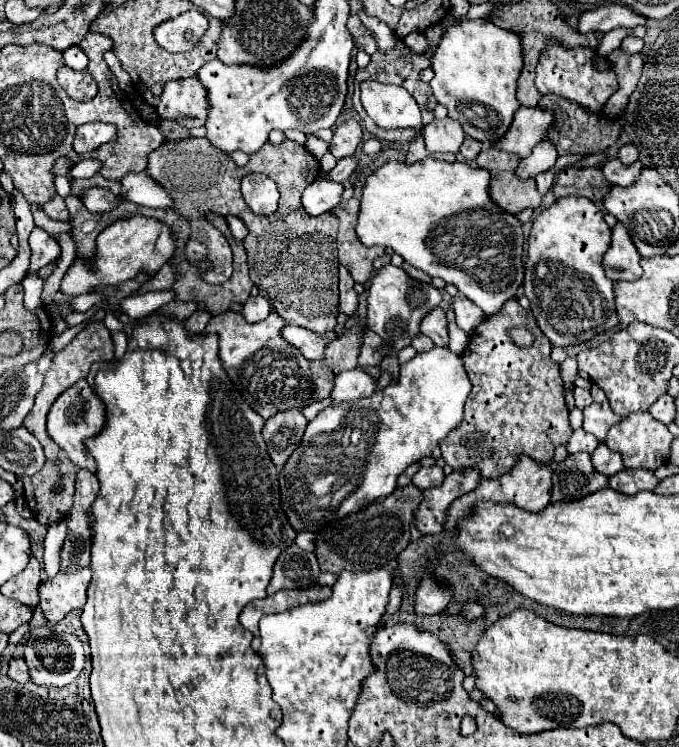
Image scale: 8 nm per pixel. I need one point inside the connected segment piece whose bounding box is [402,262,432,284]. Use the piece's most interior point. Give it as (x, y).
(413, 272)

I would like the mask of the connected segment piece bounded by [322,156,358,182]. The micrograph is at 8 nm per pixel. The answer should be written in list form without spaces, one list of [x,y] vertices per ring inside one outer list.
[[[348,156],[348,158],[338,160],[338,164],[336,164],[336,168],[334,168],[332,172],[322,174],[322,176],[328,176],[328,178],[334,180],[334,182],[344,182],[346,178],[350,178],[350,174],[352,174],[356,168],[358,168],[358,158],[356,158],[356,156]]]

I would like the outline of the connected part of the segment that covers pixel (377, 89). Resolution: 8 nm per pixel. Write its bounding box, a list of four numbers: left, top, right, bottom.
[362,82,423,130]

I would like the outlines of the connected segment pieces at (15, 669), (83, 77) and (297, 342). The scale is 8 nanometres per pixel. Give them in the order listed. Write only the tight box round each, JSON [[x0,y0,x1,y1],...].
[[8,658,30,682],[58,66,96,102],[282,326,326,360]]

